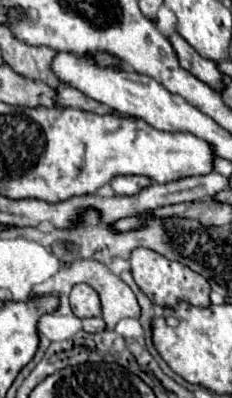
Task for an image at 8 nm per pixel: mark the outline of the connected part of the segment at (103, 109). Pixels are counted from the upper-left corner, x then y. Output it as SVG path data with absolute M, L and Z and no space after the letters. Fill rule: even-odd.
M64 88L62 92L58 90L56 102L60 106L64 106L64 108L80 108L80 110L86 110L86 112L96 112L96 114L108 114L108 112L112 112L112 108L108 108L106 104L100 104L100 102L88 98L88 96L84 96L76 88Z

